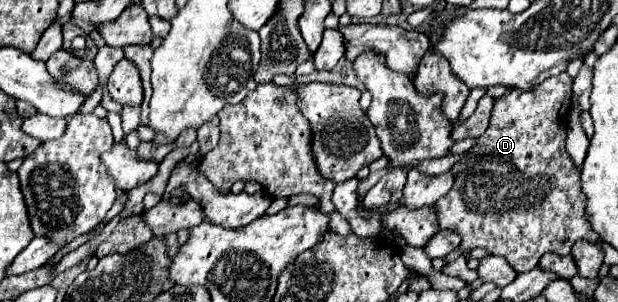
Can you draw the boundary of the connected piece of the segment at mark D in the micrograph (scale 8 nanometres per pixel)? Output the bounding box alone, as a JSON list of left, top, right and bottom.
[435,72,601,272]

